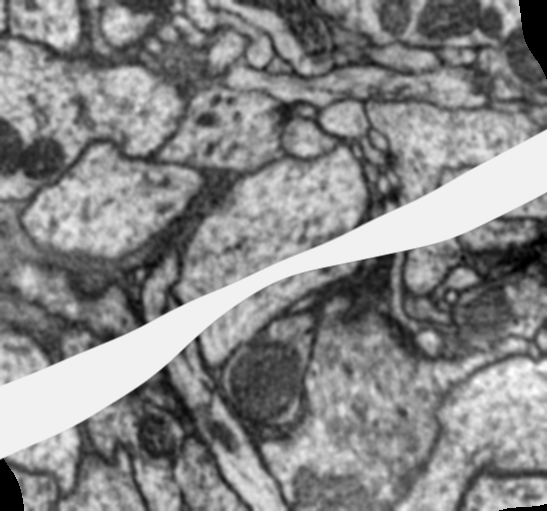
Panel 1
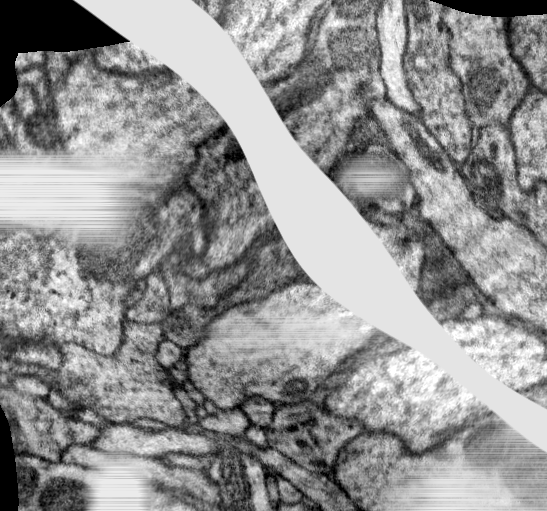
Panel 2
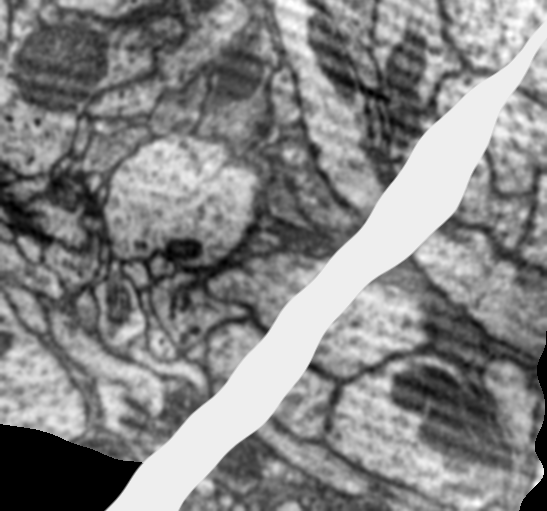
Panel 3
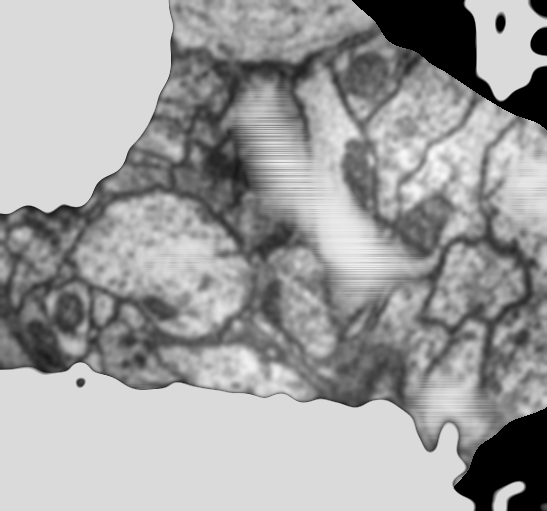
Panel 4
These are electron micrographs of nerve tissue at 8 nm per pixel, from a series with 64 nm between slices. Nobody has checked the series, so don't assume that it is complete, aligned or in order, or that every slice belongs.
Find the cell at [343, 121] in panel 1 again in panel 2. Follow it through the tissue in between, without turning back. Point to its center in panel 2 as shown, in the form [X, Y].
[231, 422]

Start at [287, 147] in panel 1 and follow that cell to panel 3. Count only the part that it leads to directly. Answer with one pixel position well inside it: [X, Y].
[160, 264]

